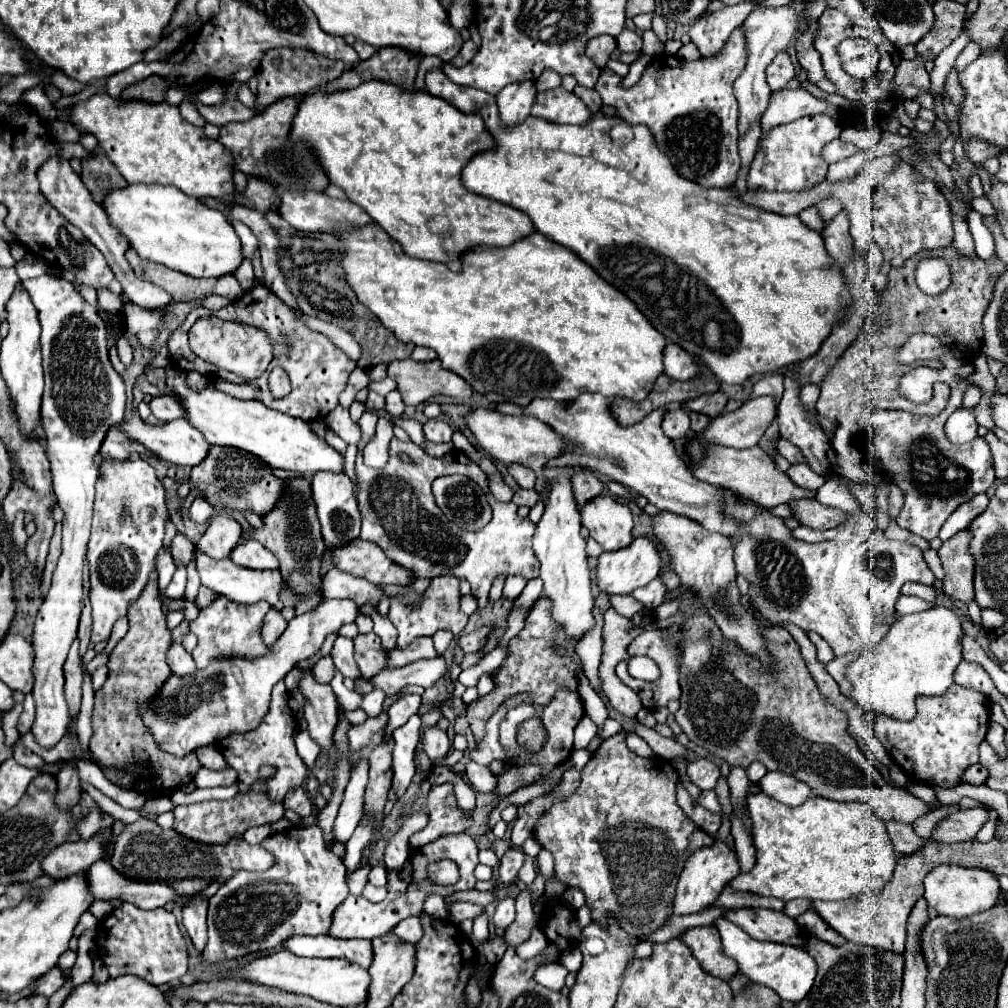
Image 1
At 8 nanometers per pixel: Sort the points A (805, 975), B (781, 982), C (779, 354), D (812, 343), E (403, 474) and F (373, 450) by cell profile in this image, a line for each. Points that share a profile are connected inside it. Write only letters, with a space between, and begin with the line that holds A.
A B
C D
E
F

